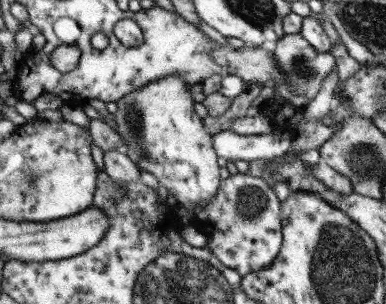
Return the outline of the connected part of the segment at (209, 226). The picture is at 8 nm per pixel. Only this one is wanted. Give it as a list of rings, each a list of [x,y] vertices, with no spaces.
[[[237,172],[219,180],[217,191],[204,208],[192,213],[189,224],[199,229],[207,242],[204,245],[225,267],[234,269],[240,276],[249,270],[264,268],[276,256],[280,248],[280,202],[268,183],[260,177]]]

